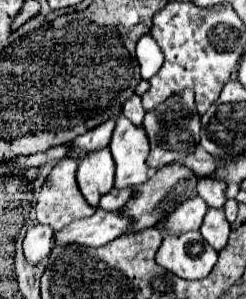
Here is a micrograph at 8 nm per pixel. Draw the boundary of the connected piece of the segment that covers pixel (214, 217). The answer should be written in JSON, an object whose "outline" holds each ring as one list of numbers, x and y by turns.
{"outline":[[210,208,204,216,204,222,202,222,202,228,200,228,200,234,204,236,204,240,216,248,216,250,222,250,228,242,228,236,230,236,230,224,224,216,222,210,216,210,216,208]]}

